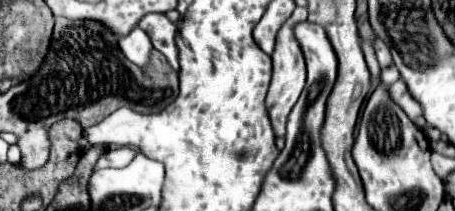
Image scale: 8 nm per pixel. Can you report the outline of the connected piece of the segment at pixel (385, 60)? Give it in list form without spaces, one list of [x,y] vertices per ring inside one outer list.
[[[376,39],[374,49],[376,49],[376,57],[378,57],[380,67],[388,67],[392,63],[392,57],[390,57],[390,51],[388,51],[386,43],[382,43],[382,39]]]

